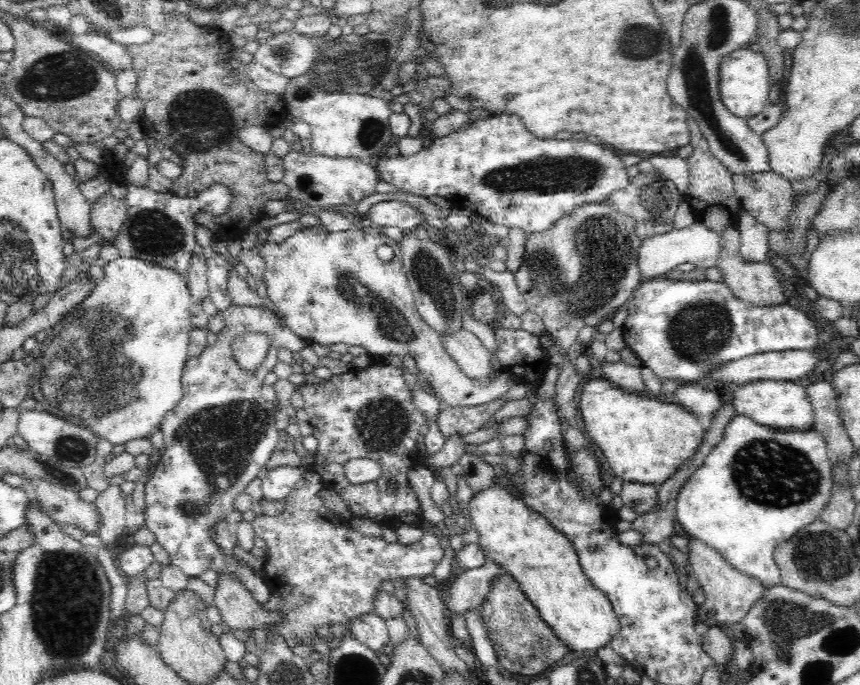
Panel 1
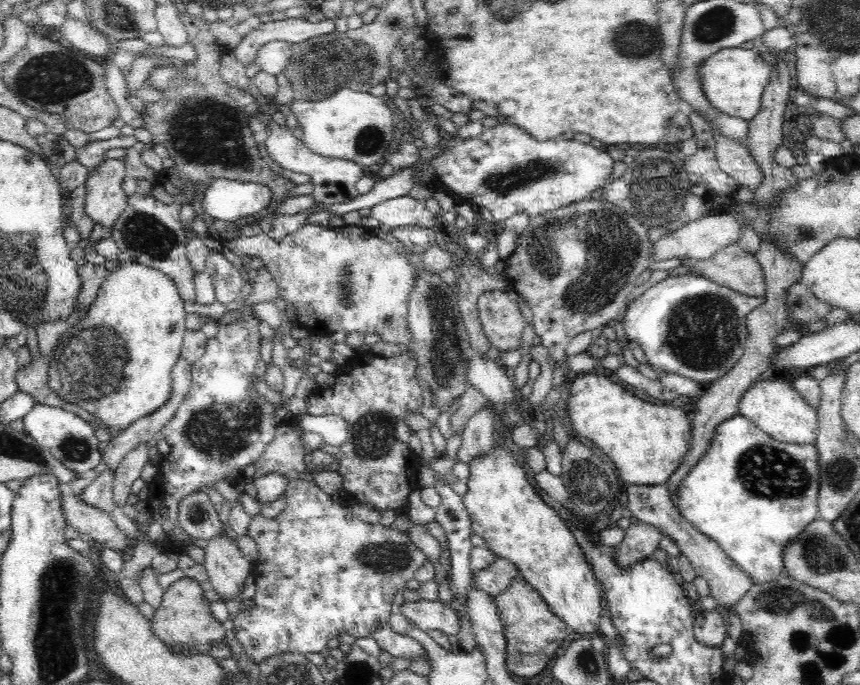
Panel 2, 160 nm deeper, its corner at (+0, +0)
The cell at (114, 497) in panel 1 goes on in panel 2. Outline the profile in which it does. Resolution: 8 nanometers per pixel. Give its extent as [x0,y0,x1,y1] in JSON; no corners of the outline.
[112,442,148,509]

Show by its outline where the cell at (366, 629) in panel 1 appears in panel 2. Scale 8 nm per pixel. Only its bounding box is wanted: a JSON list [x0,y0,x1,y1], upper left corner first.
[370,624,429,660]

